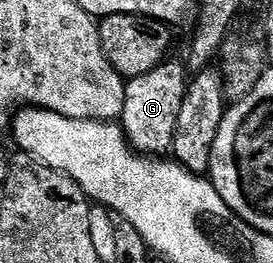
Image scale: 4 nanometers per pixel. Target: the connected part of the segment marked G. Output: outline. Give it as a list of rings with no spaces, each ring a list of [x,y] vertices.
[[[167,61],[127,82],[120,126],[131,147],[140,155],[162,157],[173,148],[176,121],[180,121],[180,105],[188,82],[187,68],[183,64],[182,67]]]

